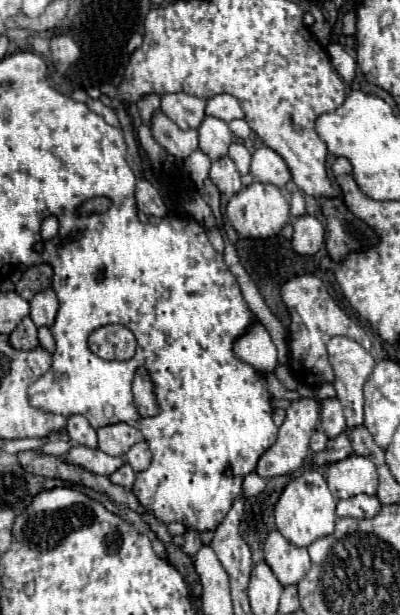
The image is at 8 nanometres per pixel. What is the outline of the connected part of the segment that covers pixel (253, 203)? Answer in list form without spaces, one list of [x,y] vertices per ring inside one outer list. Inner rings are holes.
[[[252,183],[246,189],[238,191],[226,207],[226,217],[230,225],[244,237],[254,237],[254,239],[266,239],[272,235],[278,235],[282,227],[290,221],[290,207],[286,197],[276,185],[270,183]]]

